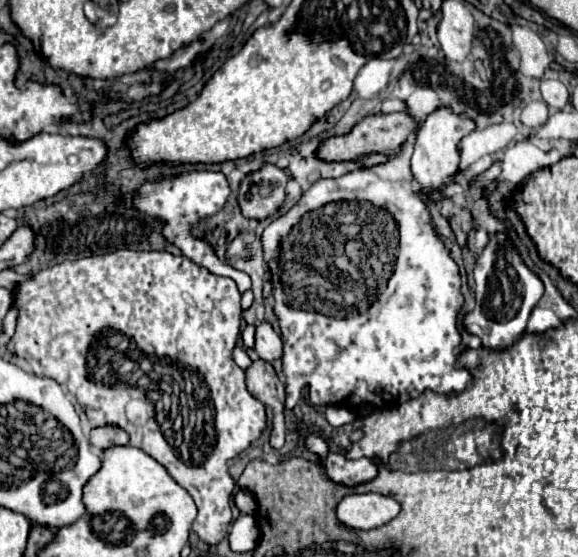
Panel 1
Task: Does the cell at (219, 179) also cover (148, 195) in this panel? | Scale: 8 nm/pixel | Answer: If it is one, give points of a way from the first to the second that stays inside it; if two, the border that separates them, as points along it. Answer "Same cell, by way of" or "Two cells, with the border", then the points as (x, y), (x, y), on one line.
Same cell, by way of (179, 191), (169, 197)

